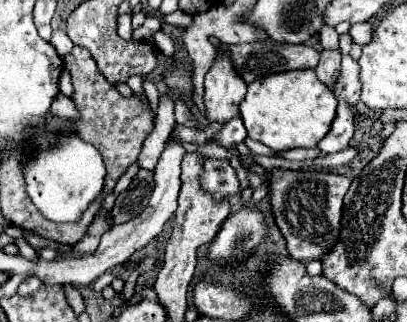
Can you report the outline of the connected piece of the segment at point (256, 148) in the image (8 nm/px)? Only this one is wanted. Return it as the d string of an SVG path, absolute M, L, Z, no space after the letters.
M245 138L245 144L247 144L247 148L249 148L253 154L261 154L261 156L277 156L277 152L273 152L271 148L267 148L265 144L261 144L261 142L257 142L257 140Z

